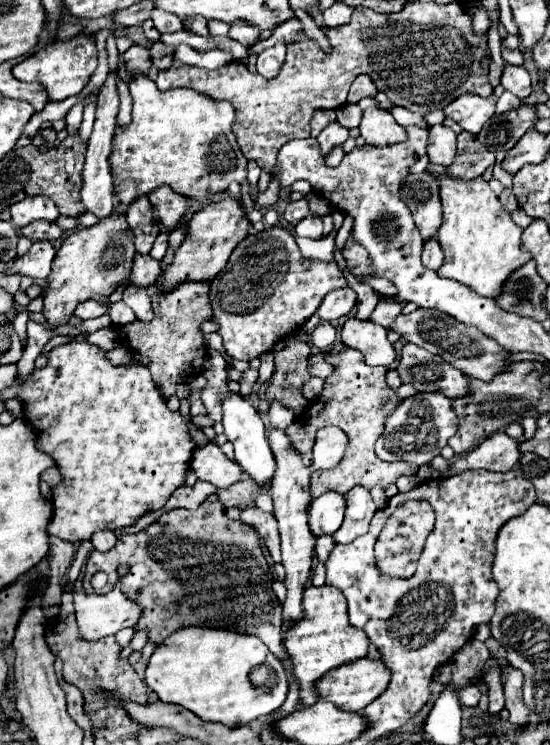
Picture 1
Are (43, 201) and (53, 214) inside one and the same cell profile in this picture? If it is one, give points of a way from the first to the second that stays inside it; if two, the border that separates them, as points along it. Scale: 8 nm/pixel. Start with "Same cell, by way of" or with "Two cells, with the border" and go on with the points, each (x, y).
Same cell, by way of (39, 209), (52, 214)

